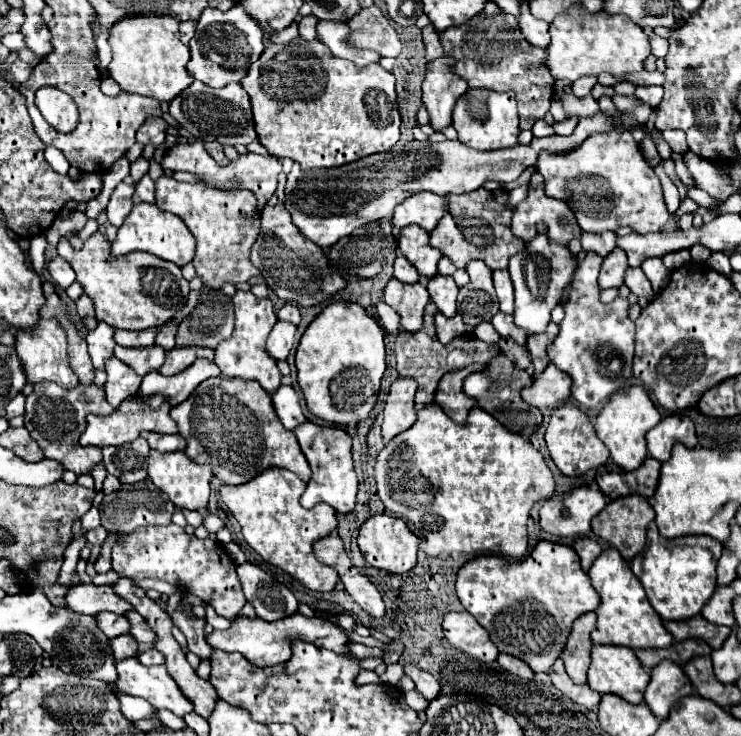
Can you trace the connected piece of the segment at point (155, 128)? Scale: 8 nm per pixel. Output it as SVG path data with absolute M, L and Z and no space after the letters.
M148 118L140 128L138 128L138 142L140 144L152 144L160 146L166 140L166 128L168 124L162 118Z

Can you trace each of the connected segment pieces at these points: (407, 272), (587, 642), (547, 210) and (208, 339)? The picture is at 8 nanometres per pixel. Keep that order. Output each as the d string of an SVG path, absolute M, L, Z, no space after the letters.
M398 254L396 262L394 262L394 278L398 278L404 284L416 284L416 282L420 282L418 270L402 254Z
M586 612L580 618L576 618L572 624L568 642L566 642L564 650L560 652L560 658L564 660L566 672L570 674L572 682L578 682L578 684L586 682L586 672L590 666L590 650L592 650L590 632L594 628L596 628L594 612Z
M528 186L528 198L514 208L512 232L528 242L530 238L534 238L536 222L540 220L550 226L550 236L556 242L568 244L582 232L574 212L568 208L566 202L548 198L544 186Z
M220 290L202 292L194 310L184 318L176 334L176 346L202 344L216 348L222 340L230 338L234 330L234 304L232 298Z

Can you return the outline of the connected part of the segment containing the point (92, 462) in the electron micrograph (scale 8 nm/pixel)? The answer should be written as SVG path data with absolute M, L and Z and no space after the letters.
M42 382L42 386L34 386L32 396L26 398L26 412L24 412L24 426L30 436L38 442L46 458L60 462L64 470L74 472L76 476L90 474L96 464L102 462L102 450L96 446L82 448L80 436L86 430L86 416L98 414L108 416L114 408L106 402L104 390L94 386L78 386L74 390L62 390L62 386L54 386L52 382Z

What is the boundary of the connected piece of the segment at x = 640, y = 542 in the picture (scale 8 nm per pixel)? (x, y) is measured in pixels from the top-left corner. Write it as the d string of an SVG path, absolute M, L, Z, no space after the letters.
M632 494L632 496L624 496L624 498L616 498L612 502L606 504L606 508L594 516L594 522L592 522L592 532L610 542L620 554L624 560L632 560L636 554L640 554L646 546L646 526L654 520L654 510L652 506L646 502L646 498L638 496L638 494Z

